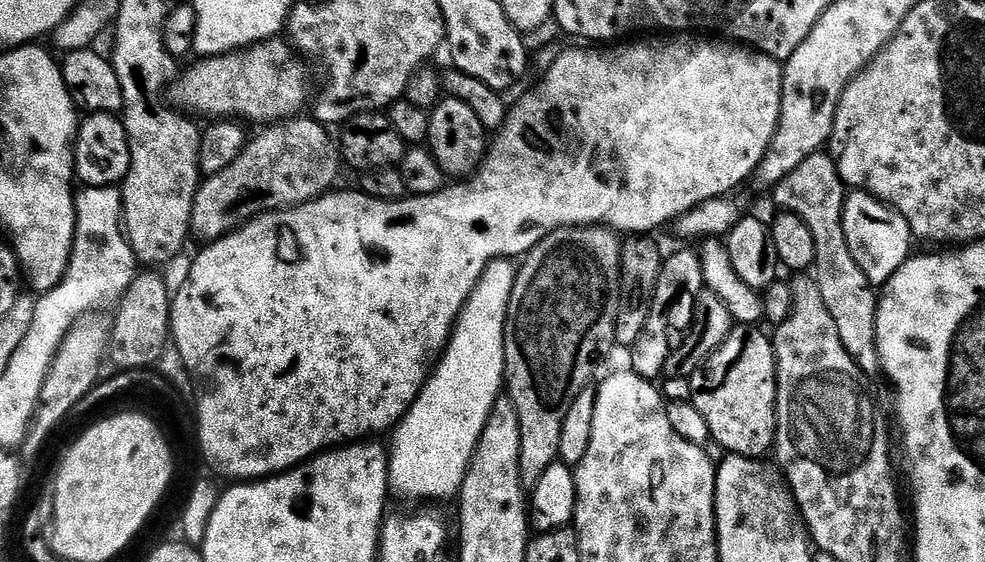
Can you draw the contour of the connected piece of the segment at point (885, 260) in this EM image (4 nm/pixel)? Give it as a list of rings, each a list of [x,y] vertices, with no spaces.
[[[854,190],[846,197],[842,227],[850,253],[865,273],[869,285],[874,288],[884,287],[910,254],[904,243],[910,238],[904,216],[868,192]]]

